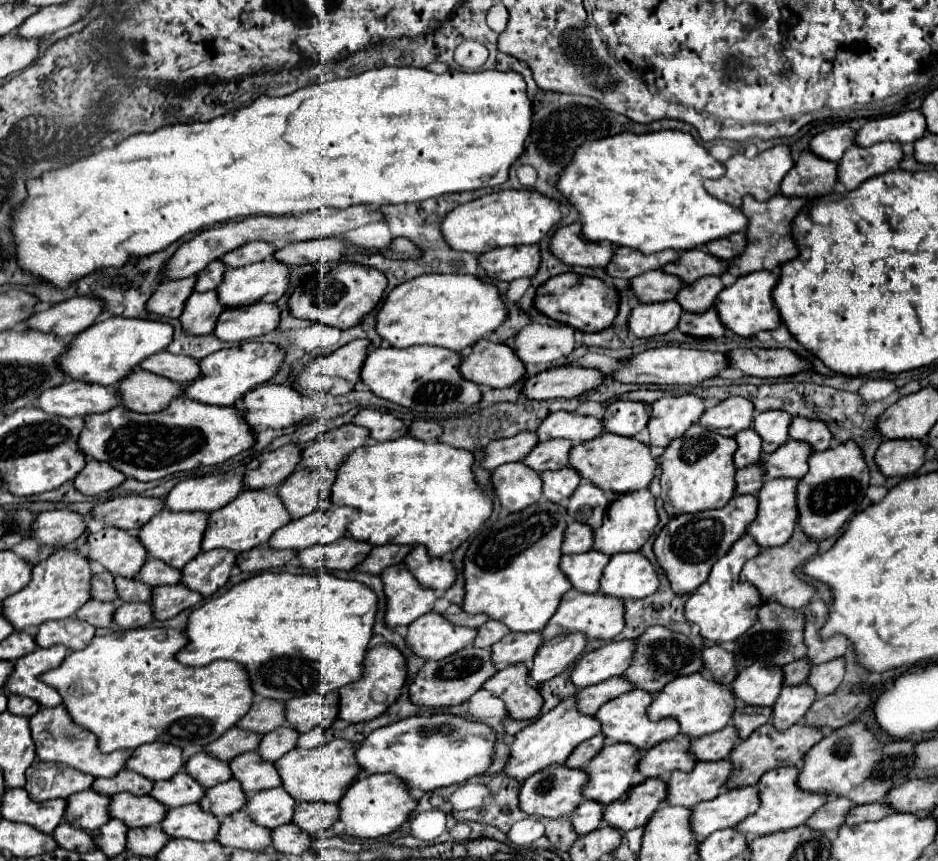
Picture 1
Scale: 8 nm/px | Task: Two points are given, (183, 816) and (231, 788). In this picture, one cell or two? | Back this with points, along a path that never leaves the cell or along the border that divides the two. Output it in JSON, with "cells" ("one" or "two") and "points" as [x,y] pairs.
{"cells":"two","points":[[198,802],[200,804],[200,809],[203,809],[206,813],[211,813],[214,817],[217,817],[218,819],[221,819]]}

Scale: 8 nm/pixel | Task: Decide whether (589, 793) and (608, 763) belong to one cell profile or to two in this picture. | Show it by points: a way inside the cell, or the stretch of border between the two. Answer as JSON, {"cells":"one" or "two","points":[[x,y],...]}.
{"cells":"one","points":[[597,790],[593,773]]}

